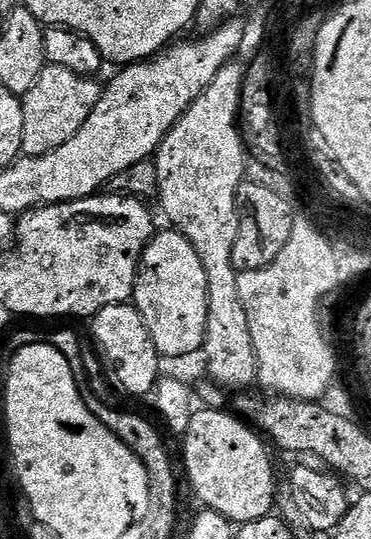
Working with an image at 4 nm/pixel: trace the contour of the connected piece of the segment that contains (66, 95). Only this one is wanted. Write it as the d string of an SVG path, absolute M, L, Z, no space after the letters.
M48 63L41 78L37 78L37 86L22 97L25 114L23 152L29 156L44 156L57 150L57 146L65 146L65 142L69 142L69 138L73 138L77 130L85 126L89 114L93 114L97 106L101 95L101 84L97 81L60 64Z

